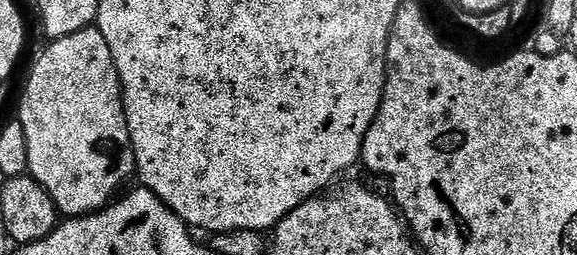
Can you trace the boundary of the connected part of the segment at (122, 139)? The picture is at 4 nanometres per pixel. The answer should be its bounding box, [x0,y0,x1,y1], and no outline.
[16,29,136,218]

